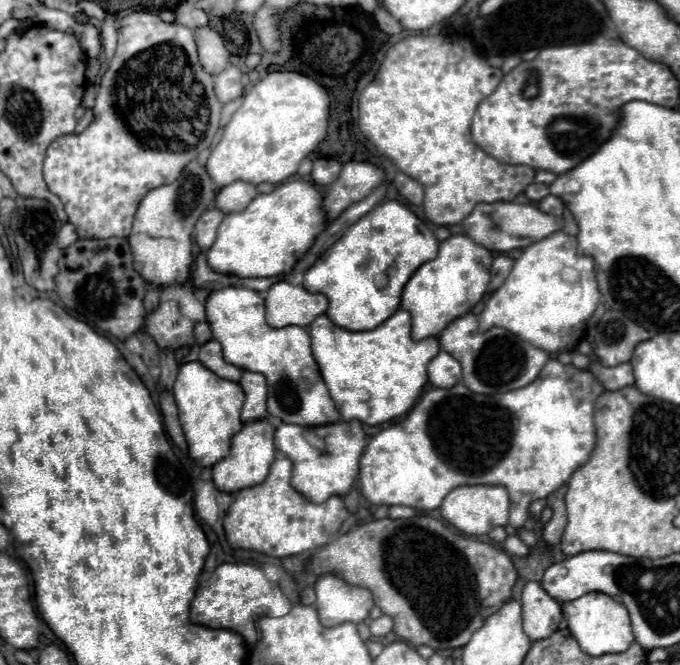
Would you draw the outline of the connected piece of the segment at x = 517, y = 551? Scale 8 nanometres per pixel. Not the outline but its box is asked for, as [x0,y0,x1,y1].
[504,535,530,557]

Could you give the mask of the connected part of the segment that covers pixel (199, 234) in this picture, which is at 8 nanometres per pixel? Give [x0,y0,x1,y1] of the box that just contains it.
[196,209,224,251]

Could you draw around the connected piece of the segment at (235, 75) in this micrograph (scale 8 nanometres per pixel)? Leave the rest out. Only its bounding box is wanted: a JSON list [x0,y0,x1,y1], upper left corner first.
[214,65,244,103]

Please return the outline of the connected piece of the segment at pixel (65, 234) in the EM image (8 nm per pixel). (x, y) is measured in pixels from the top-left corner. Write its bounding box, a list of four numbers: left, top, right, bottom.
[58,223,78,249]

